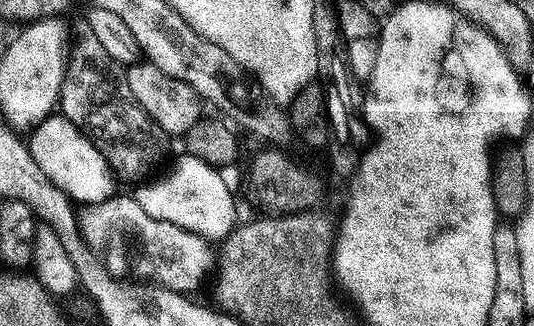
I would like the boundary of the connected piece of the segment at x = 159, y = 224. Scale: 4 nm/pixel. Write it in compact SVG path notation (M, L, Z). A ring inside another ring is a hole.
M115 195L100 203L82 205L77 214L78 231L87 247L101 258L113 277L137 279L190 295L205 279L206 272L215 268L216 253L210 250L211 242L207 238L184 231L184 227L176 227L176 223L152 219L133 196Z

